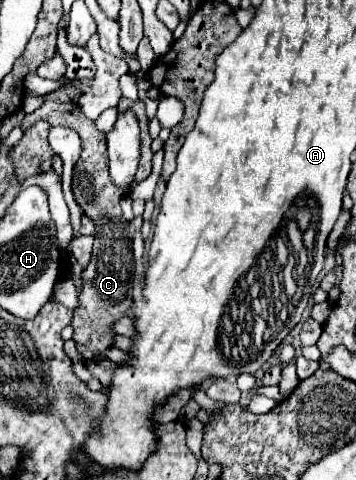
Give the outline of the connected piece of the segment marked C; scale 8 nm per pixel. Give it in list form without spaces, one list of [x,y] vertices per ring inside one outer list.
[[[46,101],[34,113],[28,113],[22,119],[22,129],[30,129],[38,119],[46,119],[50,125],[72,127],[82,139],[82,153],[74,165],[72,191],[78,207],[86,217],[96,225],[94,249],[90,263],[82,271],[82,291],[78,295],[78,307],[74,311],[72,339],[112,339],[112,323],[120,319],[132,307],[132,279],[134,279],[134,255],[132,255],[132,233],[128,221],[122,217],[120,199],[128,195],[130,189],[118,189],[108,175],[108,157],[106,157],[106,135],[100,133],[76,103],[54,103]]]

